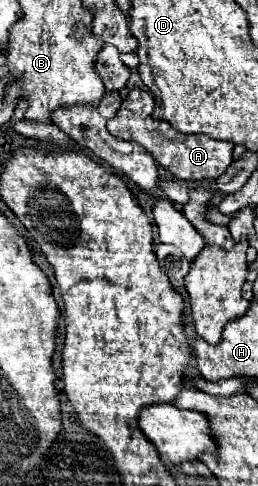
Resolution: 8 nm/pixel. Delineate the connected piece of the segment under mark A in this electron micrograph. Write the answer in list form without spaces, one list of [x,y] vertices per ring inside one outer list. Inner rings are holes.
[[[139,89],[130,91],[116,116],[108,120],[108,132],[122,140],[142,144],[142,148],[154,156],[156,164],[172,172],[178,180],[216,180],[226,172],[226,168],[232,164],[232,144],[224,144],[222,140],[214,140],[210,136],[184,136],[176,132],[168,122],[153,118],[154,107],[155,101],[151,94]]]

